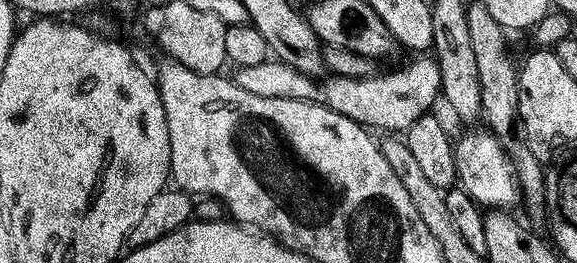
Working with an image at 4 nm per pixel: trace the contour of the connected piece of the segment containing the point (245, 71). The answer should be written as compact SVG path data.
M415 55L404 69L396 73L385 73L361 79L349 79L334 75L324 76L316 80L307 73L289 67L284 61L266 59L253 66L241 66L234 70L233 80L245 91L253 95L265 95L277 99L297 99L298 101L314 101L324 105L368 130L388 129L391 135L399 135L406 131L417 119L430 114L431 104L441 97L441 71L439 64L431 55Z

